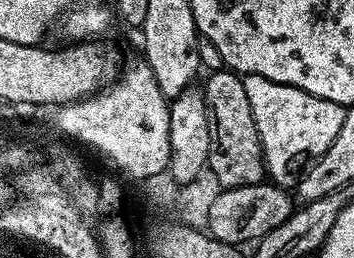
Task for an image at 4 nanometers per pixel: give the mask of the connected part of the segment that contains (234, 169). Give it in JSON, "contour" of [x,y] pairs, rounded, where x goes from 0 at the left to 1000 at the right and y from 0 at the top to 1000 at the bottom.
{"contour":[[[653,267],[596,279],[588,322],[573,326],[576,388],[588,395],[588,442],[599,496],[599,558],[588,581],[585,659],[624,713],[624,729],[692,725],[749,705],[746,585],[734,570],[729,500],[718,484],[718,438],[695,376],[689,310]]]}

